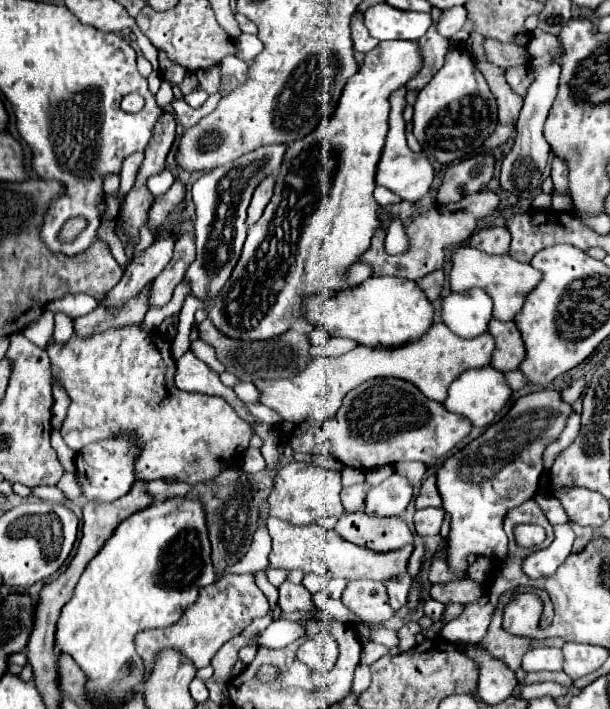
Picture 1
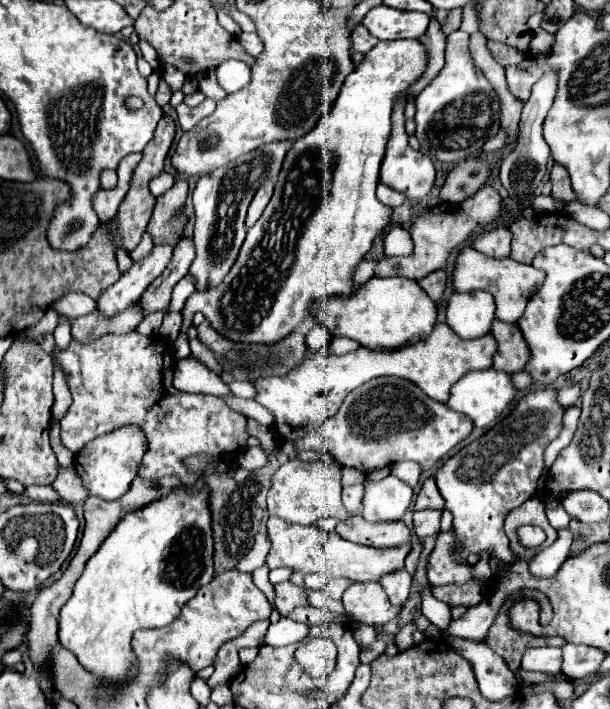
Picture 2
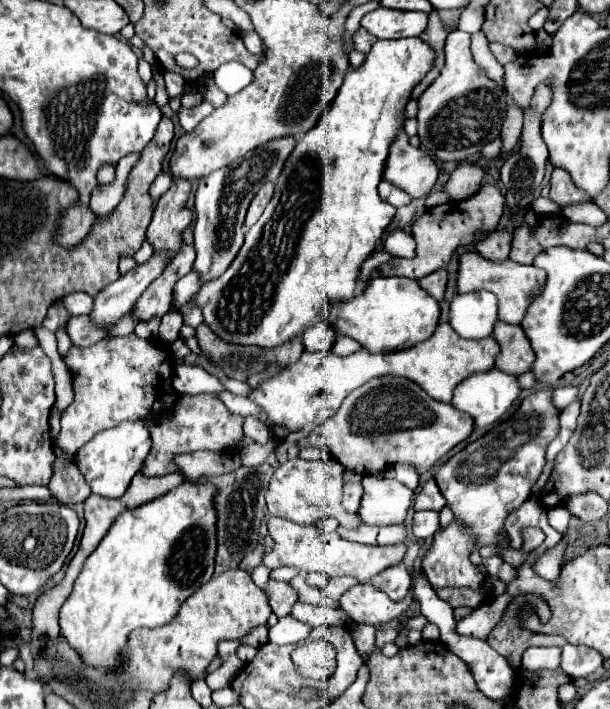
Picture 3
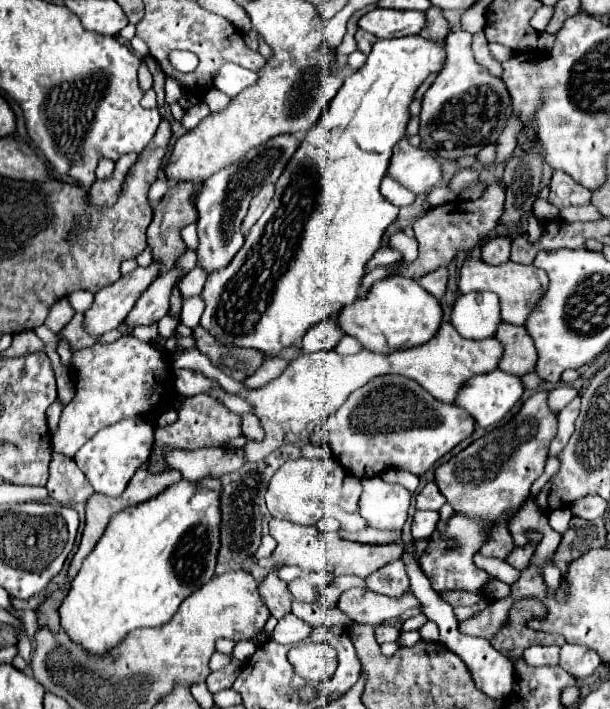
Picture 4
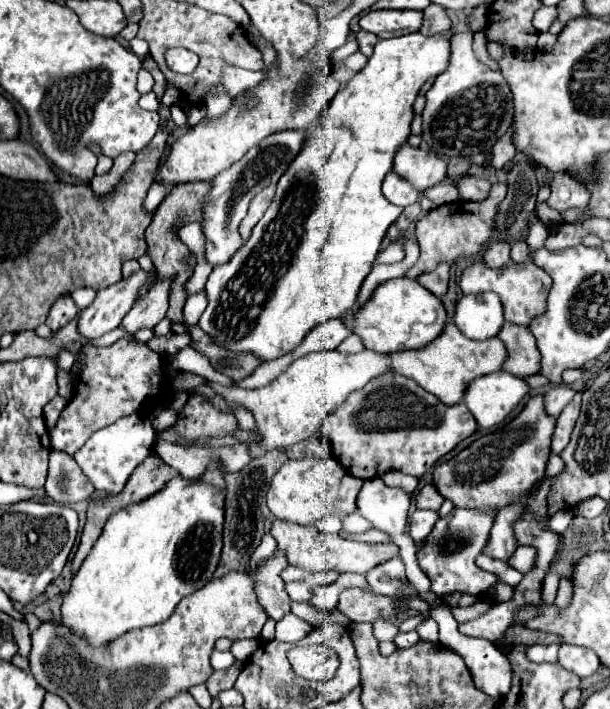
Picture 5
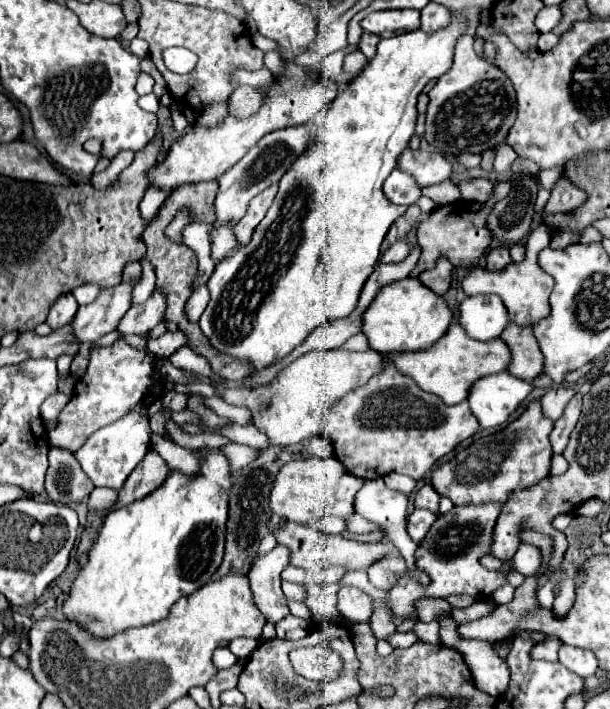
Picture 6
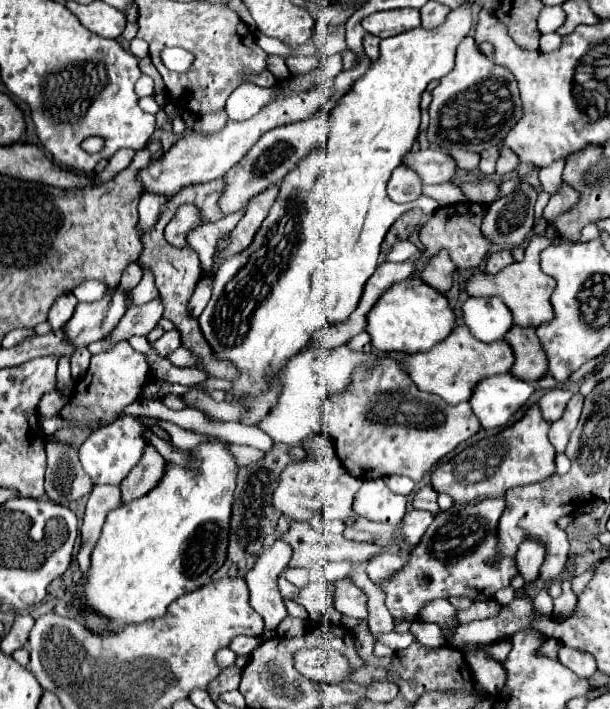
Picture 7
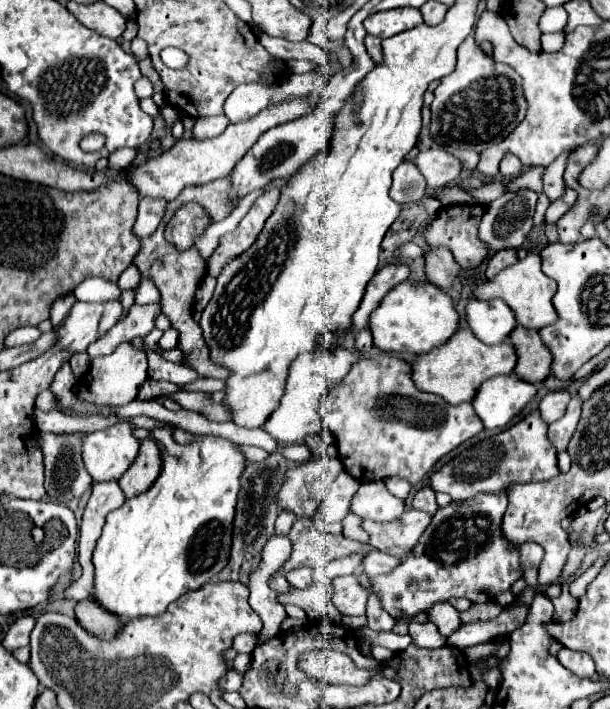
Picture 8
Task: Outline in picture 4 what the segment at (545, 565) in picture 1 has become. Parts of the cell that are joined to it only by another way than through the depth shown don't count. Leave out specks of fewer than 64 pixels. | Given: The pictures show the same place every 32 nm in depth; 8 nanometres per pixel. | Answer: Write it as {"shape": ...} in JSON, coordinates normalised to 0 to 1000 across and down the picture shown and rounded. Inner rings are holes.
{"shape":[[[902,790],[895,798],[892,798],[892,818],[895,818],[895,829],[898,829],[898,841],[905,841],[911,832],[915,832],[915,824],[918,824],[918,804],[908,798],[908,793]]]}

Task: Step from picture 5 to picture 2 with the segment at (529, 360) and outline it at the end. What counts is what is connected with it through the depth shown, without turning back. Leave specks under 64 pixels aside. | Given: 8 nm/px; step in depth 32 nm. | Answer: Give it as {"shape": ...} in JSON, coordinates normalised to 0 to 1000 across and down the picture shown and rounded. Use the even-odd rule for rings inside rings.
{"shape":[[[813,451],[813,457],[807,457],[807,474],[816,482],[816,496],[810,502],[810,519],[826,522],[833,528],[856,525],[869,508],[869,491],[849,457]]]}

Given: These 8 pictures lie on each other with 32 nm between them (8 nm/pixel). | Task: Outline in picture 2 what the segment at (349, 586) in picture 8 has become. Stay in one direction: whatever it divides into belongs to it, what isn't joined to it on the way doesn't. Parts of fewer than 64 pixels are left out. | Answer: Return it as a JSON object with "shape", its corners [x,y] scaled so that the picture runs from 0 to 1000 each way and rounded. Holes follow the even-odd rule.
{"shape":[[[584,821],[561,841],[564,860],[593,880],[626,883],[649,872],[659,858],[639,852],[633,835],[616,821]]]}

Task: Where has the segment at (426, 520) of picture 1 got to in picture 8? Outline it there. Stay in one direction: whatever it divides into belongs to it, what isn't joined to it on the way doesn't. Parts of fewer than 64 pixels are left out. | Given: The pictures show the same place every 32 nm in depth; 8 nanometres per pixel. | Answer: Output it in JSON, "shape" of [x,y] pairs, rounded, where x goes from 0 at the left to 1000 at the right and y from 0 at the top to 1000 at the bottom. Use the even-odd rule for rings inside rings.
{"shape":[[[666,719],[656,733],[649,731],[646,736],[607,736],[597,733],[593,745],[607,756],[607,770],[633,779],[649,787],[662,787],[662,781],[682,770],[685,759],[692,756],[695,745],[705,739],[705,731],[698,722],[682,722],[682,719]]]}

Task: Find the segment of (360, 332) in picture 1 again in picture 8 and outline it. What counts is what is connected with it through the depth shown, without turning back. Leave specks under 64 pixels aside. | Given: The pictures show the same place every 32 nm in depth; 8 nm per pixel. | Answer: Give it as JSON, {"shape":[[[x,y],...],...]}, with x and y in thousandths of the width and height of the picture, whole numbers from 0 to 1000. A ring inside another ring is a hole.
{"shape":[[[666,395],[639,409],[626,429],[607,446],[607,468],[613,474],[613,488],[626,496],[662,496],[662,499],[698,499],[728,482],[751,465],[754,446],[741,429],[741,420],[708,403],[705,398]]]}

